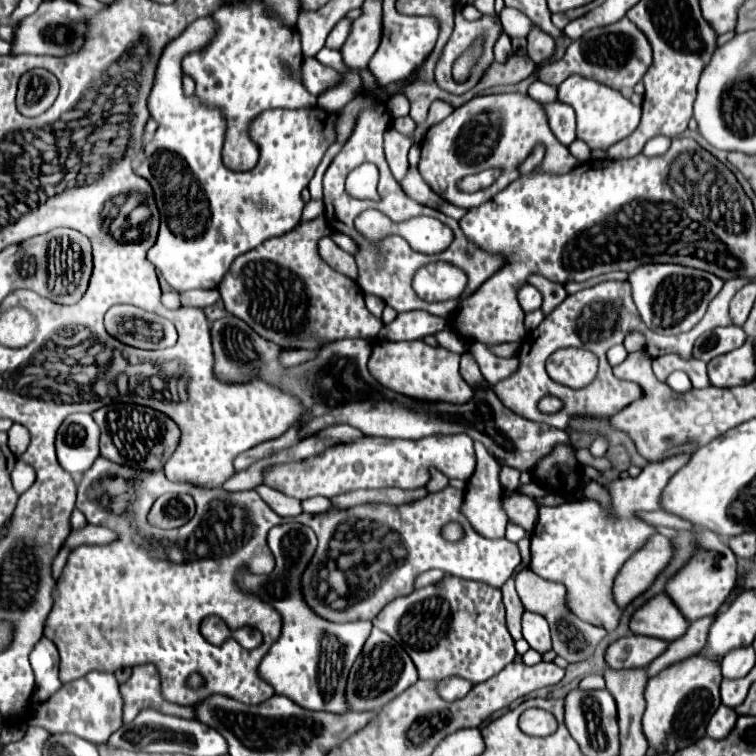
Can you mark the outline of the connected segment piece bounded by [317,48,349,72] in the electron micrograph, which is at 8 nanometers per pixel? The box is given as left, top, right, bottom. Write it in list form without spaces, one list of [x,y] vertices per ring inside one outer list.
[[[323,48],[323,50],[319,50],[317,58],[319,58],[319,62],[323,62],[325,66],[331,66],[331,68],[335,68],[335,70],[341,70],[341,72],[345,72],[345,70],[349,68],[349,66],[343,62],[343,58],[341,58],[341,52],[339,52],[339,50]]]

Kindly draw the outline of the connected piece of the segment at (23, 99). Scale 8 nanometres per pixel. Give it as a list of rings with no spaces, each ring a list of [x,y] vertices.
[[[29,70],[19,80],[17,110],[23,116],[39,116],[55,102],[57,92],[59,82],[49,70]]]

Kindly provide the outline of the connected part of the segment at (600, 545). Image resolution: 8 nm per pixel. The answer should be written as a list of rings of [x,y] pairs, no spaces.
[[[679,454],[663,462],[649,462],[637,478],[611,480],[605,490],[611,496],[611,508],[605,510],[597,500],[575,500],[561,506],[539,506],[539,520],[531,534],[531,564],[529,568],[551,582],[561,582],[567,588],[571,612],[589,624],[605,630],[615,630],[623,610],[615,604],[613,582],[623,564],[641,550],[645,542],[657,534],[657,528],[641,520],[639,512],[661,510],[661,494],[671,476],[681,470],[691,456]]]

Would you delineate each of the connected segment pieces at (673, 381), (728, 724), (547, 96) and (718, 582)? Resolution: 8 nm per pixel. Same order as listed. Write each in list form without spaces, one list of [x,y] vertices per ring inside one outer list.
[[[684,372],[671,374],[671,376],[669,376],[669,380],[667,380],[667,384],[669,384],[669,387],[673,388],[675,392],[687,392],[687,390],[691,390],[691,388],[693,388],[693,386],[691,386],[691,382],[689,382],[689,378],[687,378]]]
[[[719,706],[719,710],[713,714],[713,718],[707,724],[707,736],[713,740],[723,740],[727,738],[727,734],[733,730],[737,720],[735,710],[727,708],[727,706]]]
[[[535,80],[535,82],[529,86],[527,94],[529,94],[533,100],[537,100],[537,102],[553,102],[553,100],[557,100],[557,88],[547,86],[545,82],[539,82],[539,80]]]
[[[699,530],[695,534],[699,538],[697,554],[675,578],[667,582],[667,594],[675,604],[679,604],[679,610],[683,616],[687,616],[687,620],[699,620],[717,614],[731,592],[737,588],[737,562],[725,540],[709,530]]]

